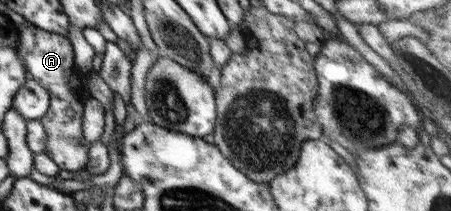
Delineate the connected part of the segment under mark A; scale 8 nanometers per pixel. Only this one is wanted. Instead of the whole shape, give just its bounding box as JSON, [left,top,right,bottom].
[19,26,91,172]

